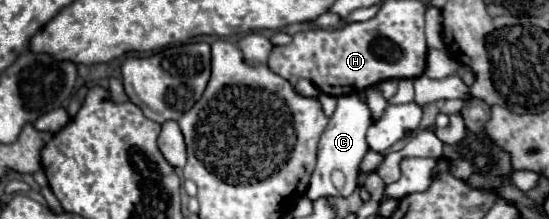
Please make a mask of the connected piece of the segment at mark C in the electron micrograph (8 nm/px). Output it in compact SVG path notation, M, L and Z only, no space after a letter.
M359 95L337 97L337 109L329 117L329 125L325 127L321 141L319 141L317 167L311 175L311 183L305 193L308 199L314 201L319 198L319 195L347 197L357 189L357 167L369 149L365 141L365 133L371 123L373 123L373 115L367 103L359 99Z

